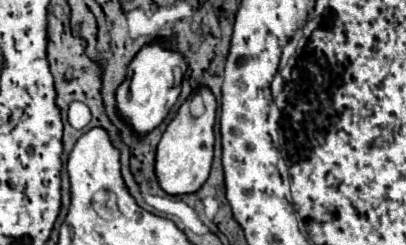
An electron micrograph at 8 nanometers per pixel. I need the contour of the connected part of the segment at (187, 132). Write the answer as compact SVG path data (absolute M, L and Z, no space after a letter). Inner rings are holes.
M208 86L198 90L204 94L206 112L200 118L194 118L188 110L188 100L180 106L174 120L168 124L156 154L156 176L164 192L168 194L190 194L196 192L208 178L212 158L214 158L214 122L216 122L216 98Z

